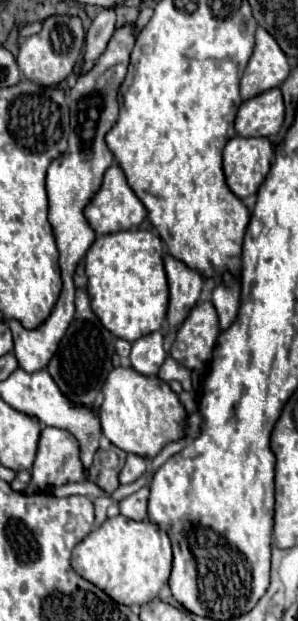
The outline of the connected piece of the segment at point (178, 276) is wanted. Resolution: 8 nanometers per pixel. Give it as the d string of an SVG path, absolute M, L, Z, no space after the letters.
M164 256L168 286L170 286L170 306L168 306L168 324L170 328L178 328L192 306L198 302L202 292L202 276L198 270L188 268L184 262Z

